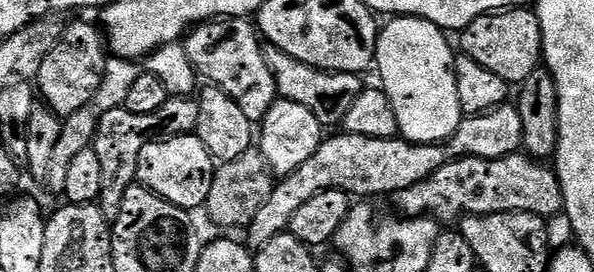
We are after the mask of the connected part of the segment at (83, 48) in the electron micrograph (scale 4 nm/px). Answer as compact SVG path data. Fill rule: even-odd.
M74 21L62 30L62 37L48 51L36 78L36 89L41 100L60 118L75 115L87 108L100 91L102 76L108 60L108 46L103 30L90 21Z

